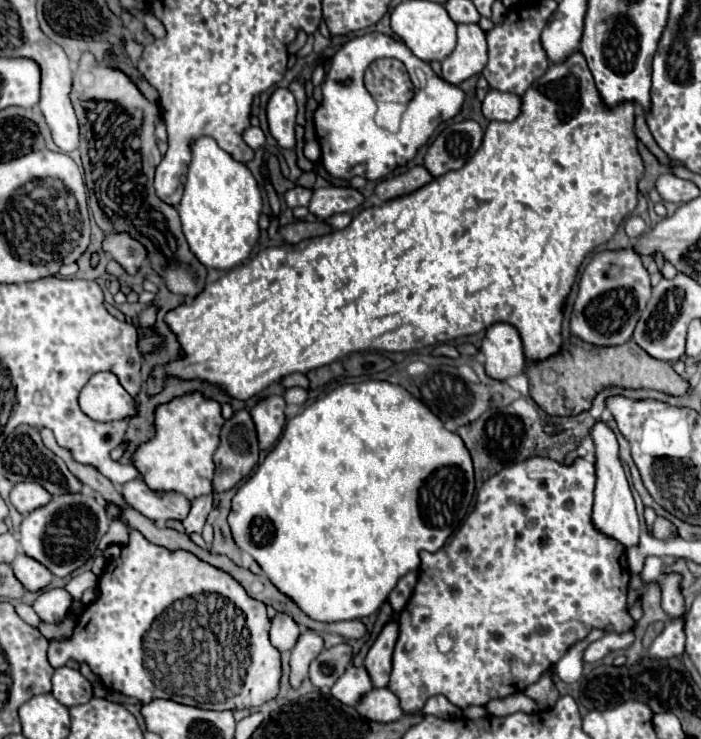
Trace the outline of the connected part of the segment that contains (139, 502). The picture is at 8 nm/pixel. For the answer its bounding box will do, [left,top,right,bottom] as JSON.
[120,479,190,523]

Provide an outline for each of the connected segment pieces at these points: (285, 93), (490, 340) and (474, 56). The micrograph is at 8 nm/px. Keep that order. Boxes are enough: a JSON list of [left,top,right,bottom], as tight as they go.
[[266,87,296,149],[480,323,526,381],[442,23,486,83]]

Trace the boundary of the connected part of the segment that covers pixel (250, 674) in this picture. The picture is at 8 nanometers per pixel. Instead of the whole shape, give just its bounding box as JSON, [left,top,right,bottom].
[48,531,282,711]

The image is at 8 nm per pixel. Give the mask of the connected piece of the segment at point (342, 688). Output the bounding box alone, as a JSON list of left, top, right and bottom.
[332,667,372,705]

